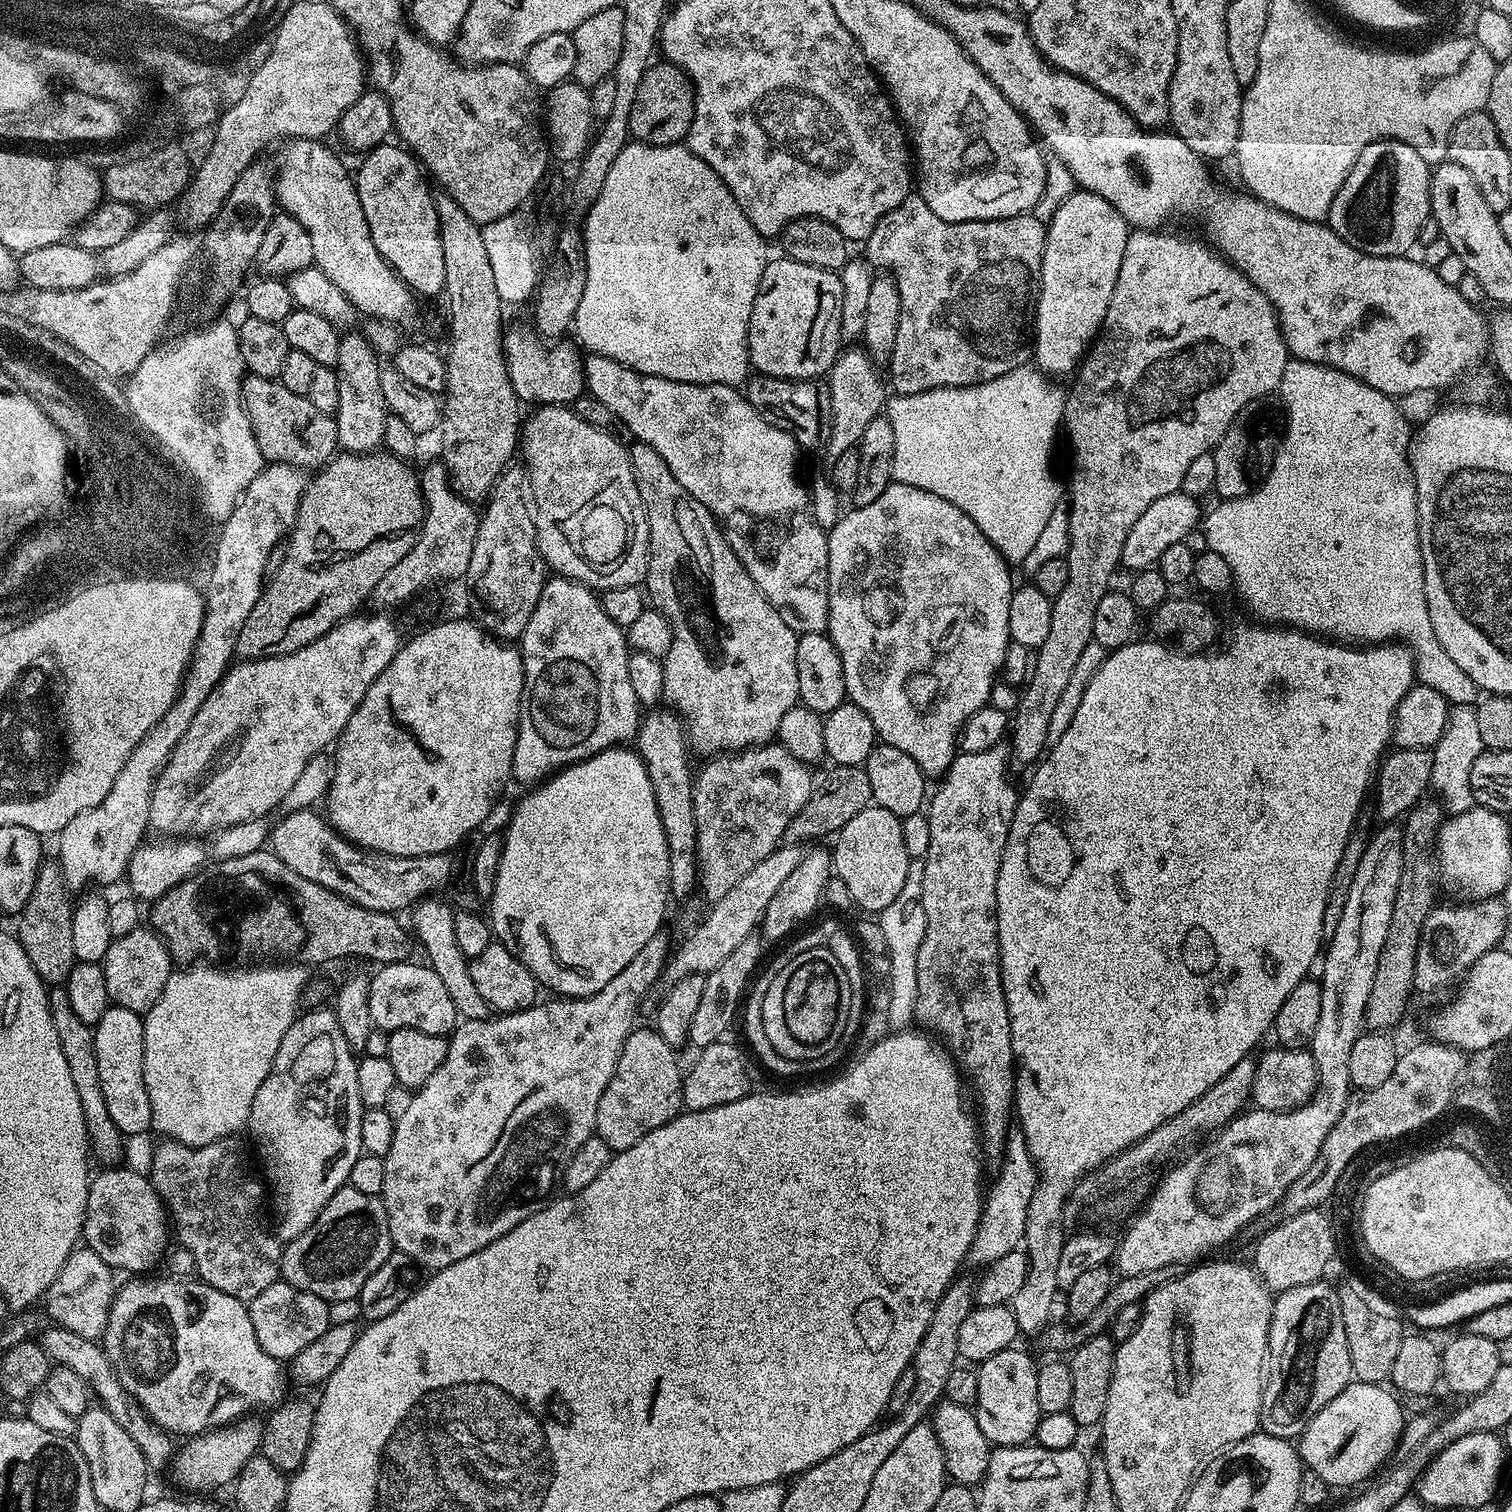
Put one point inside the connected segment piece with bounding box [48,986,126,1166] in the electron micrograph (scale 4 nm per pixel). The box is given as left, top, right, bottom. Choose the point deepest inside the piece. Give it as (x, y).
(76, 1037)

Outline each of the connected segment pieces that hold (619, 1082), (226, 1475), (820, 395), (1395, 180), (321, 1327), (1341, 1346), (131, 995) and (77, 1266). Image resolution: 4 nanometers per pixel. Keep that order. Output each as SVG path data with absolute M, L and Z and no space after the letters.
M637 1027L626 1038L616 1072L598 1102L595 1135L602 1137L613 1153L625 1152L630 1146L642 1142L650 1130L666 1126L666 1122L681 1115L684 1108L682 1064L680 1068L677 1053L659 1032L648 1028Z
M241 1418L233 1423L225 1424L215 1430L209 1430L200 1433L183 1441L184 1445L179 1445L178 1451L173 1455L170 1465L170 1472L176 1475L177 1480L184 1488L218 1488L222 1484L231 1485L239 1476L242 1469L246 1466L246 1462L250 1457L260 1452L260 1439L264 1433L264 1425L258 1419L248 1420L252 1418Z
M756 374L747 381L746 395L750 406L770 422L770 426L778 426L778 430L786 430L786 434L794 437L801 449L821 447L822 441L830 438L830 422L832 407L830 406L830 390L827 383L816 380L783 380L777 376Z
M1375 140L1354 162L1346 182L1338 190L1334 202L1328 211L1327 225L1341 236L1350 246L1371 256L1403 256L1411 253L1412 247L1417 247L1420 231L1431 217L1430 182L1432 168L1414 150L1414 146L1403 144L1401 140Z
M277 1282L266 1286L258 1298L251 1300L248 1313L250 1322L254 1322L254 1334L258 1334L258 1344L262 1350L266 1350L266 1354L275 1360L291 1362L302 1350L306 1350L306 1346L310 1346L310 1342L318 1342L318 1337L326 1334L330 1326L328 1306L329 1301L318 1298L318 1294Z
M1317 1282L1314 1284L1303 1284L1297 1288L1291 1288L1285 1292L1279 1293L1272 1302L1272 1321L1270 1322L1270 1330L1268 1331L1268 1354L1270 1357L1270 1375L1267 1377L1264 1385L1264 1397L1260 1399L1260 1426L1259 1431L1265 1432L1267 1436L1277 1436L1283 1440L1292 1440L1299 1437L1306 1425L1314 1418L1314 1414L1318 1414L1318 1410L1322 1410L1322 1406L1326 1406L1326 1402L1334 1402L1334 1398L1338 1398L1338 1394L1342 1394L1342 1390L1346 1390L1346 1386L1353 1383L1354 1377L1352 1367L1350 1366L1350 1346L1346 1346L1346 1326L1342 1322L1342 1310L1340 1309L1340 1298L1335 1287L1332 1288L1325 1282Z
M148 926L130 930L130 934L122 934L113 938L102 961L106 974L106 990L108 999L115 1007L134 1010L146 1014L162 998L162 990L166 990L166 982L174 971L172 953L164 943L160 933Z
M77 1246L70 1258L66 1258L58 1278L54 1278L46 1293L48 1312L56 1319L53 1321L82 1338L99 1341L106 1330L112 1299L116 1297L118 1284L117 1281L112 1281L112 1276L114 1269L102 1262L102 1258L94 1254L94 1250L87 1246Z

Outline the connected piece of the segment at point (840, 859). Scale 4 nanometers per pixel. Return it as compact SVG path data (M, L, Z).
M869 806L846 822L835 834L834 841L836 841L836 845L831 845L830 848L832 870L846 885L851 903L855 907L865 908L872 914L878 914L882 910L886 910L886 906L890 906L890 902L894 902L894 898L898 898L898 893L902 891L902 886L906 883L906 874L910 863L910 857L906 850L903 819L890 814L890 810L885 808Z

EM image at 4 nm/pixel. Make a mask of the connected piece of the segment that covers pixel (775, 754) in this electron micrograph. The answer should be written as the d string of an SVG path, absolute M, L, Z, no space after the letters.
M779 742L717 754L692 781L696 823L696 882L708 902L723 898L746 870L780 847L783 831L812 796L813 769Z

